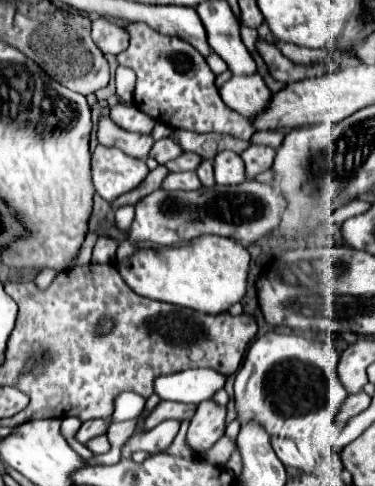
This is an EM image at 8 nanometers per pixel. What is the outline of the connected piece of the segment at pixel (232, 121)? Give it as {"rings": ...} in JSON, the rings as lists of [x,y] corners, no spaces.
{"rings":[[[134,22],[126,30],[130,32],[130,46],[118,54],[118,64],[130,66],[136,72],[138,82],[134,90],[134,102],[144,114],[156,122],[164,122],[170,128],[218,132],[236,136],[240,140],[250,140],[250,136],[256,132],[254,126],[250,126],[242,114],[234,112],[222,102],[214,84],[216,76],[198,50],[180,38],[164,36],[142,22]]]}

